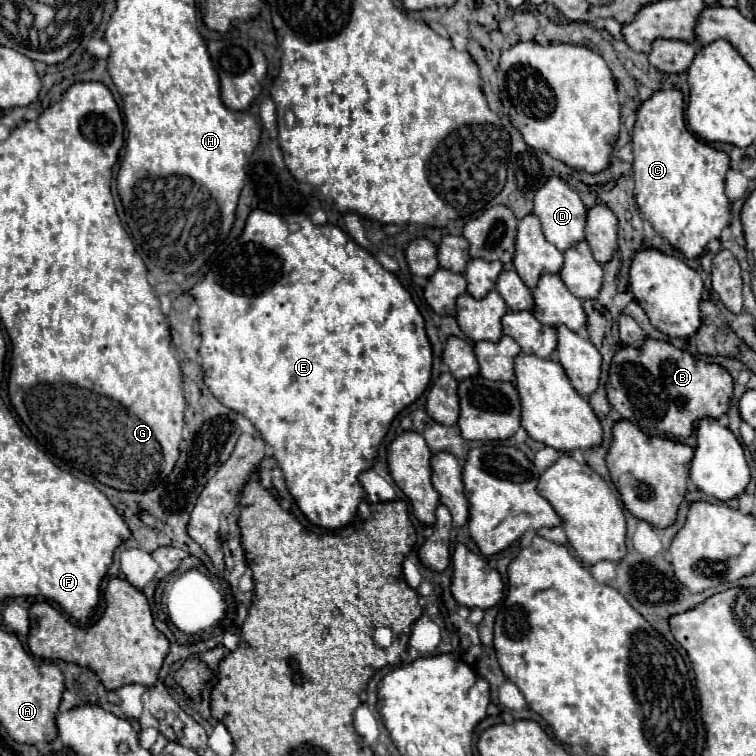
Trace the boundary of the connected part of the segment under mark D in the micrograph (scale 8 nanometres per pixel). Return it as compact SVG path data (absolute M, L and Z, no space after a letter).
M549 176L545 180L545 184L535 192L535 200L533 200L533 214L541 220L541 228L543 228L543 236L561 252L567 250L569 246L575 246L577 242L581 242L583 230L585 230L585 204L579 200L577 192L573 192L559 176Z

